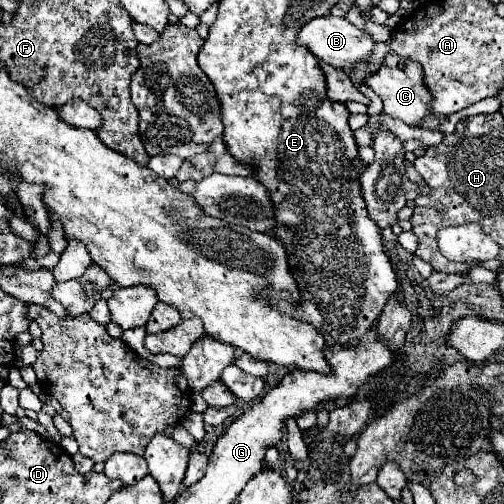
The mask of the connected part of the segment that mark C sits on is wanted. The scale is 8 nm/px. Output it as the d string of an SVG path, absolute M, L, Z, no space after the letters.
M407 61L405 67L381 65L377 69L377 73L367 79L367 85L383 99L383 111L389 117L397 117L397 119L405 121L407 125L417 127L425 117L431 115L433 97L431 97L431 91L427 89L427 85L423 81L423 69L415 61Z

